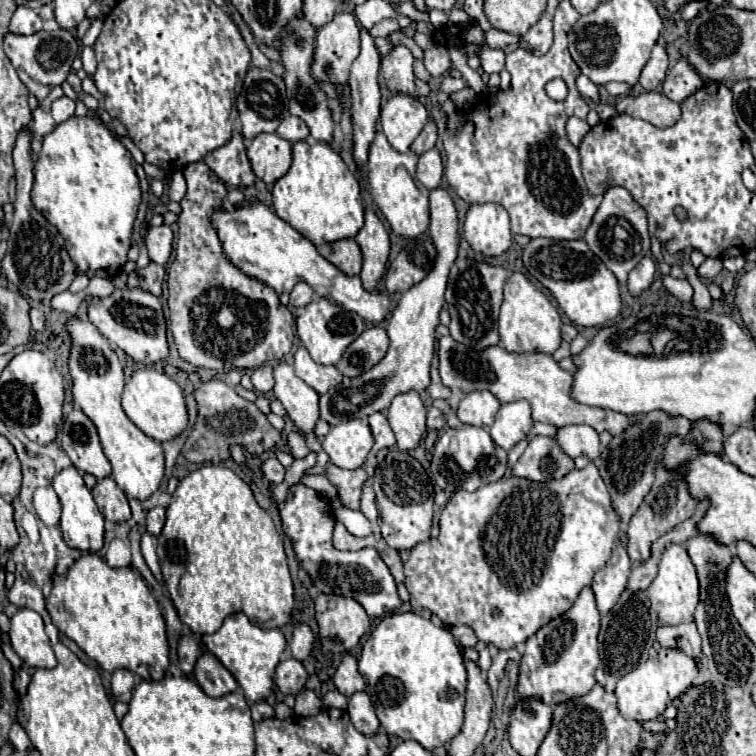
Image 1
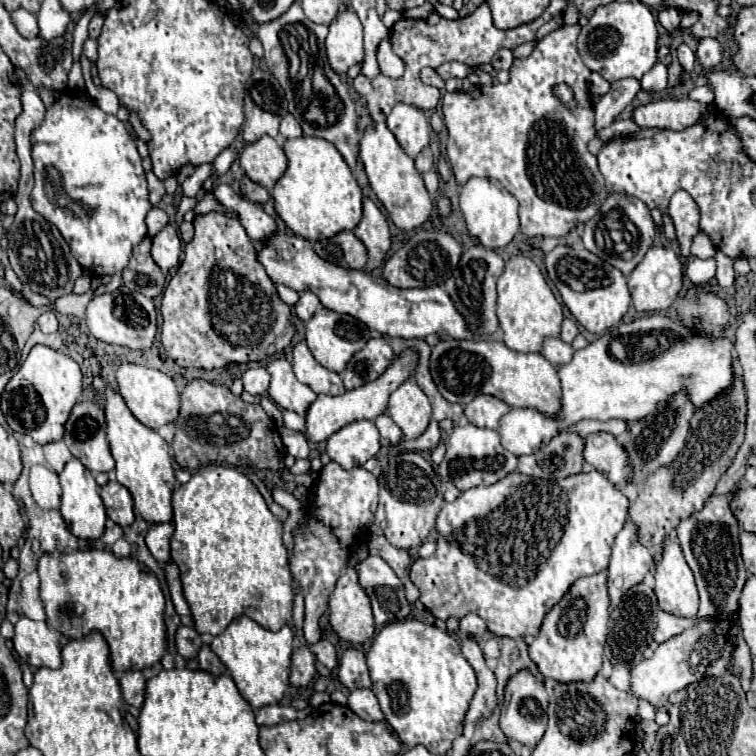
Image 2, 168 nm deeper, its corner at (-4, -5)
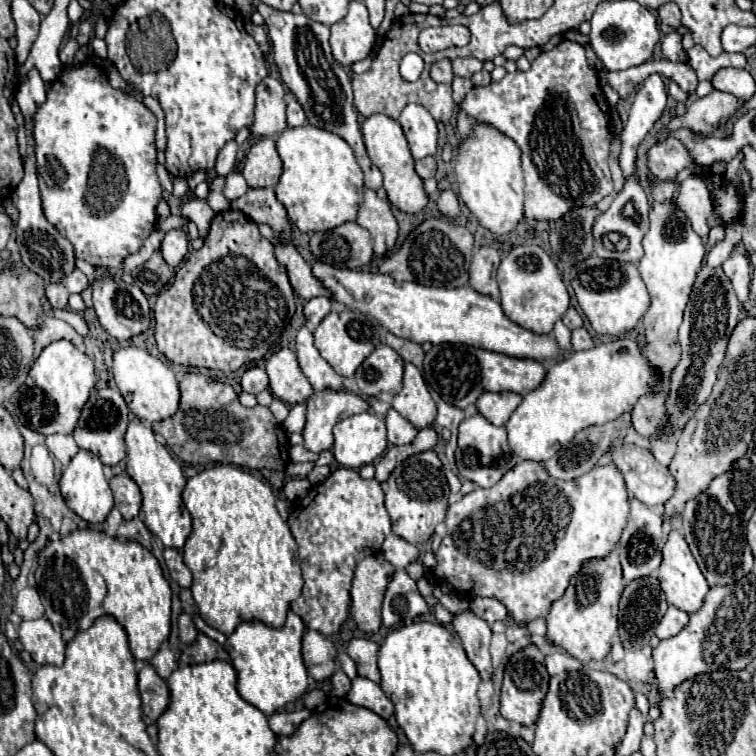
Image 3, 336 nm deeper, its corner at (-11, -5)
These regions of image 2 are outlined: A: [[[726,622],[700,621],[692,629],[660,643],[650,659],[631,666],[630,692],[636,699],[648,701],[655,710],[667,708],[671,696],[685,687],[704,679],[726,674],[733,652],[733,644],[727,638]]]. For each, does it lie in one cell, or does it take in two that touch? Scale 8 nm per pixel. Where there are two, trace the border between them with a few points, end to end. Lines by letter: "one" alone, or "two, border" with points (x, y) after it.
A: one

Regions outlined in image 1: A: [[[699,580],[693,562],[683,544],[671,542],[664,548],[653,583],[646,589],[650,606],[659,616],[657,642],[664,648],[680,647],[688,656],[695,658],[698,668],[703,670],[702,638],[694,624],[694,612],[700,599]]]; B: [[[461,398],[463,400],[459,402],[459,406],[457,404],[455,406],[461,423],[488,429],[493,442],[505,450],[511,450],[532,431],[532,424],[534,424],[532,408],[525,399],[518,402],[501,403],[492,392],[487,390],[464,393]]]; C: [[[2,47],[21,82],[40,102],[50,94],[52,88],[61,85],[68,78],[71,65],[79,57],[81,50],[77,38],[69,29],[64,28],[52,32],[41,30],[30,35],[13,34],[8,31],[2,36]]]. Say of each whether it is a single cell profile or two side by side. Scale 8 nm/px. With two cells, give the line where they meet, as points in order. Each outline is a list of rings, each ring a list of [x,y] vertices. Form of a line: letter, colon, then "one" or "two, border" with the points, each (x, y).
A: two, border (693, 622), (676, 623), (659, 624)
B: two, border (502, 403), (496, 416), (489, 429)
C: one

